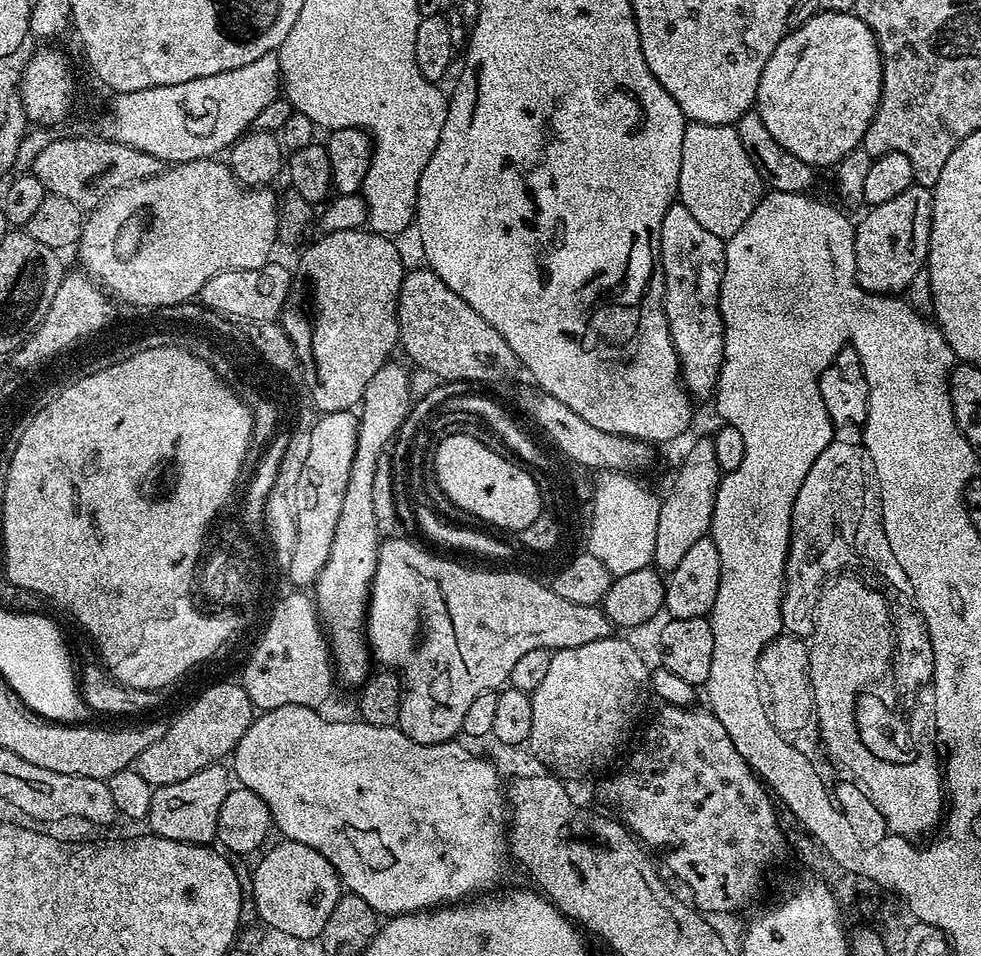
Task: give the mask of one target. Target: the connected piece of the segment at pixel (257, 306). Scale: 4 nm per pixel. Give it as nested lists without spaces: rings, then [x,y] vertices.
[[[276,263],[263,264],[258,270],[226,270],[222,274],[214,274],[214,278],[210,278],[202,286],[199,303],[217,315],[235,322],[256,324],[279,321],[289,303],[294,276]]]

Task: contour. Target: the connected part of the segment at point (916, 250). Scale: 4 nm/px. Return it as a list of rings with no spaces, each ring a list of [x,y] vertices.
[[[913,182],[898,198],[890,198],[890,202],[873,204],[867,209],[868,213],[861,218],[860,224],[855,225],[856,241],[856,281],[865,292],[881,294],[896,294],[904,290],[911,278],[926,267],[928,247],[930,246],[930,230],[932,229],[932,189],[923,188]]]

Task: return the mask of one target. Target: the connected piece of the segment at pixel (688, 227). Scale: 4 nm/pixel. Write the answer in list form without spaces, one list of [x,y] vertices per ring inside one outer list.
[[[682,203],[671,204],[666,210],[666,218],[662,218],[660,231],[660,265],[664,275],[664,313],[670,330],[670,338],[674,350],[680,359],[682,383],[689,395],[697,401],[713,395],[716,380],[720,376],[720,367],[724,361],[724,323],[720,313],[720,287],[722,274],[726,270],[725,241],[719,240],[710,230],[696,221],[694,214],[686,210]]]

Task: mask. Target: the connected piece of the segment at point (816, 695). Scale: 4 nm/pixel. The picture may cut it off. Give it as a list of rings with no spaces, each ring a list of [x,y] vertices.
[[[845,582],[844,584],[831,584],[829,583],[825,587],[824,593],[820,595],[820,601],[816,607],[816,617],[812,619],[814,622],[814,630],[810,637],[810,643],[808,644],[808,654],[809,654],[809,686],[812,689],[812,707],[814,709],[814,724],[820,727],[820,740],[824,743],[824,748],[849,772],[852,776],[857,776],[860,779],[860,784],[864,787],[864,792],[868,795],[868,800],[870,803],[876,807],[876,812],[878,815],[884,819],[884,824],[889,833],[893,836],[905,836],[907,840],[915,841],[916,836],[927,837],[929,834],[935,833],[937,829],[941,827],[942,817],[946,812],[946,789],[944,787],[944,782],[942,779],[942,764],[938,759],[936,760],[936,754],[938,754],[936,748],[924,748],[924,756],[920,756],[920,764],[912,764],[912,767],[905,768],[902,765],[894,765],[889,762],[879,761],[878,758],[870,754],[870,749],[862,748],[860,745],[860,740],[857,739],[856,732],[853,729],[853,703],[854,697],[857,695],[859,688],[867,682],[867,680],[872,680],[872,676],[878,675],[881,670],[886,667],[886,662],[888,661],[888,647],[884,645],[884,640],[890,627],[888,626],[888,616],[884,616],[884,604],[880,604],[880,600],[876,600],[876,596],[872,596],[872,592],[864,592],[864,588],[860,588],[860,584],[851,584],[851,582]]]

